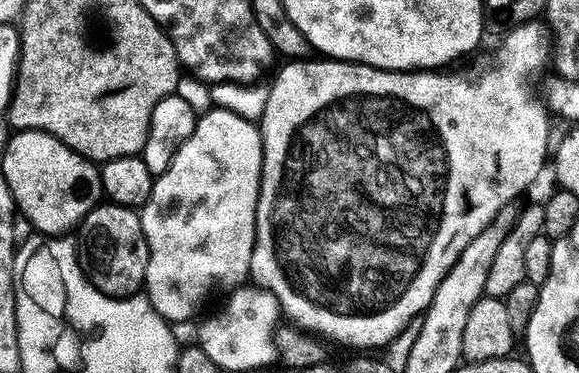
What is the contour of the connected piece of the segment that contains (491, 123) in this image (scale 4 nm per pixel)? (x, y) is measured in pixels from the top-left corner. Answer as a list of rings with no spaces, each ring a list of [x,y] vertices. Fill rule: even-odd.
[[[540,21],[528,22],[522,26],[513,26],[510,34],[506,36],[505,43],[501,46],[501,51],[497,54],[497,70],[489,70],[482,76],[478,82],[468,82],[465,78],[460,78],[457,74],[445,74],[449,72],[414,72],[411,70],[380,70],[374,66],[365,66],[361,62],[338,62],[336,60],[317,60],[321,62],[313,62],[314,60],[289,60],[284,63],[285,67],[277,74],[277,79],[271,82],[269,86],[269,95],[267,96],[267,108],[263,112],[263,116],[259,119],[259,129],[261,131],[261,147],[263,148],[263,164],[261,165],[261,187],[259,188],[259,200],[257,201],[257,235],[255,236],[255,244],[251,252],[251,264],[249,265],[249,273],[252,281],[260,286],[262,290],[271,291],[277,297],[277,304],[282,315],[285,314],[292,325],[314,335],[320,336],[322,339],[328,340],[330,343],[338,342],[341,346],[358,346],[358,351],[365,352],[368,346],[378,346],[384,348],[389,345],[389,341],[395,336],[399,336],[399,332],[404,326],[411,321],[412,318],[424,315],[429,305],[433,302],[436,289],[439,288],[440,282],[448,275],[449,270],[457,261],[460,260],[460,254],[467,247],[475,236],[487,228],[492,222],[492,218],[496,213],[508,202],[518,199],[526,193],[528,186],[531,184],[539,170],[547,166],[545,153],[550,153],[551,142],[549,146],[549,118],[550,111],[544,102],[529,99],[529,82],[528,78],[535,73],[544,62],[547,62],[547,38],[543,33],[543,26]]]

